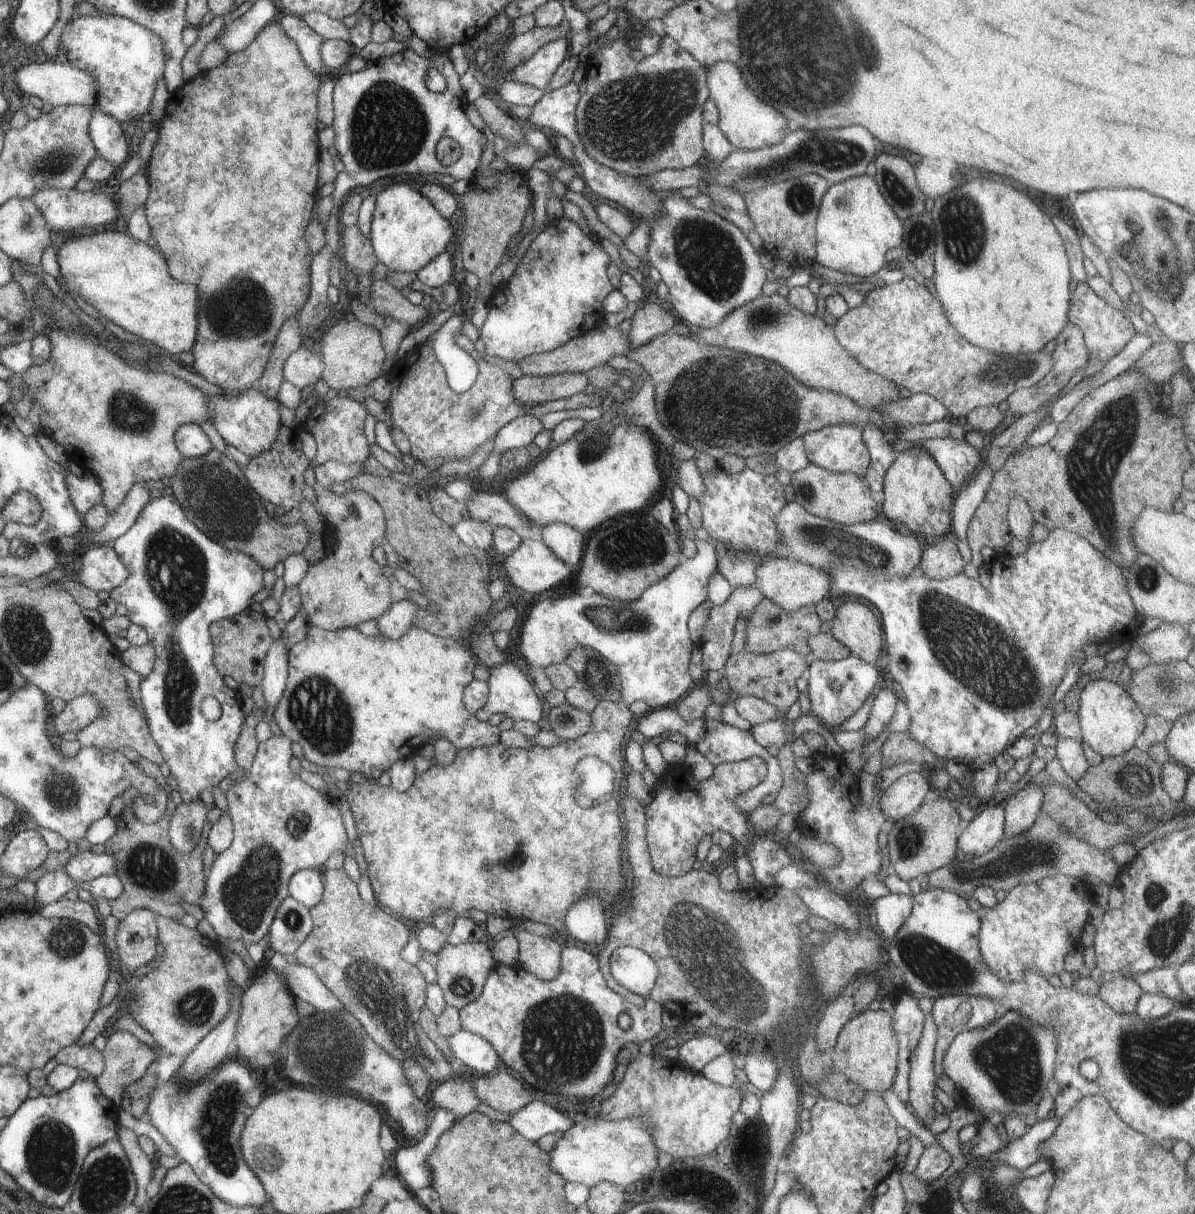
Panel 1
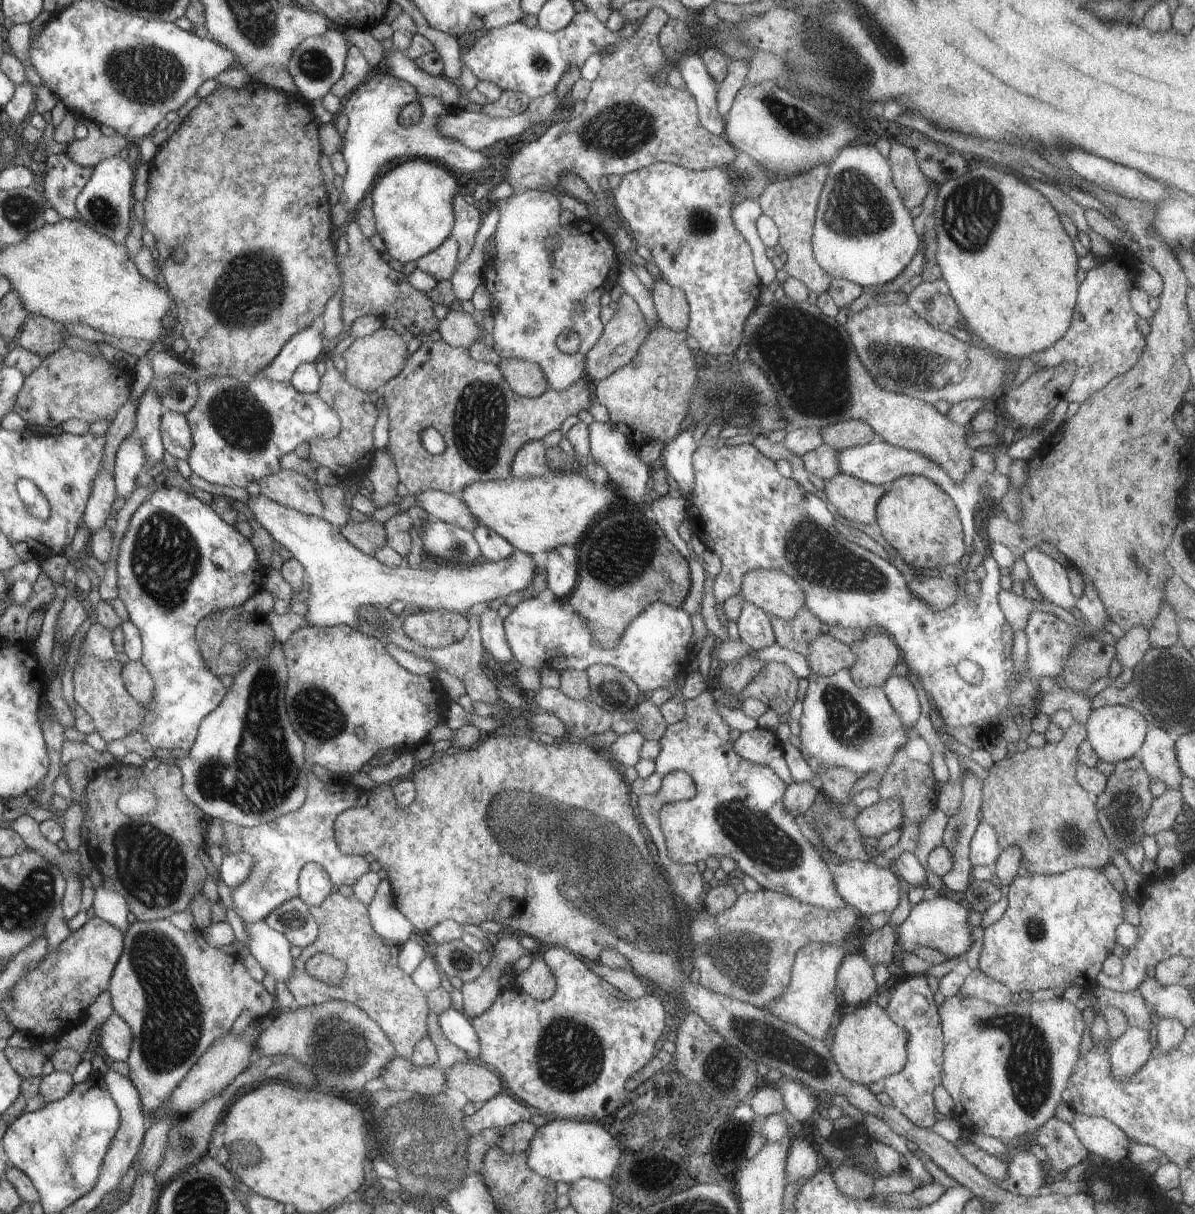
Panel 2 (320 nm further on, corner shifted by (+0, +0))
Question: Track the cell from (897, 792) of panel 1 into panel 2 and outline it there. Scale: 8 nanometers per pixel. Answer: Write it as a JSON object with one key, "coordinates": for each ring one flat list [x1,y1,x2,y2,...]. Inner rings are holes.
{"coordinates":[[896,798,881,799,877,804,864,808,856,818,858,832,868,838,879,838,898,829,904,820,904,806]]}

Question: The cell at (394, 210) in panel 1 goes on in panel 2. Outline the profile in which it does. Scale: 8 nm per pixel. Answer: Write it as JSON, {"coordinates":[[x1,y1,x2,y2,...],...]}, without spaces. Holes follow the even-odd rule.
{"coordinates":[[414,158,398,164,382,176,372,188,372,211,376,233,383,238,386,252,401,263,418,261,436,251,451,237,455,227,452,200,458,190,456,176,444,166]]}

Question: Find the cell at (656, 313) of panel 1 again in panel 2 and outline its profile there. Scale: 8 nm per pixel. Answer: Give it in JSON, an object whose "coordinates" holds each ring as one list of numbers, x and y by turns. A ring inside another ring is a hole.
{"coordinates":[[655,274,656,282,652,288,654,296,654,312,658,314,660,325,674,332,684,332,688,329,690,320,690,305,680,288,672,288]]}

